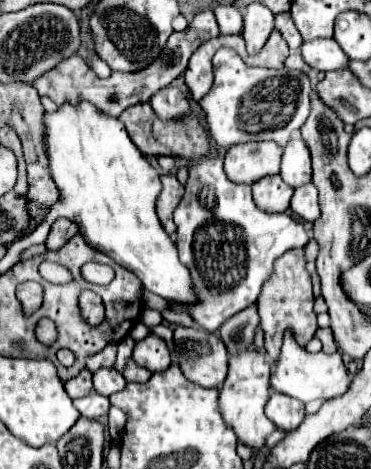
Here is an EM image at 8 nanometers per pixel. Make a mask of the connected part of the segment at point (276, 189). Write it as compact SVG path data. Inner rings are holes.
M265 176L253 184L253 200L265 212L289 210L293 188L283 182L281 176Z

